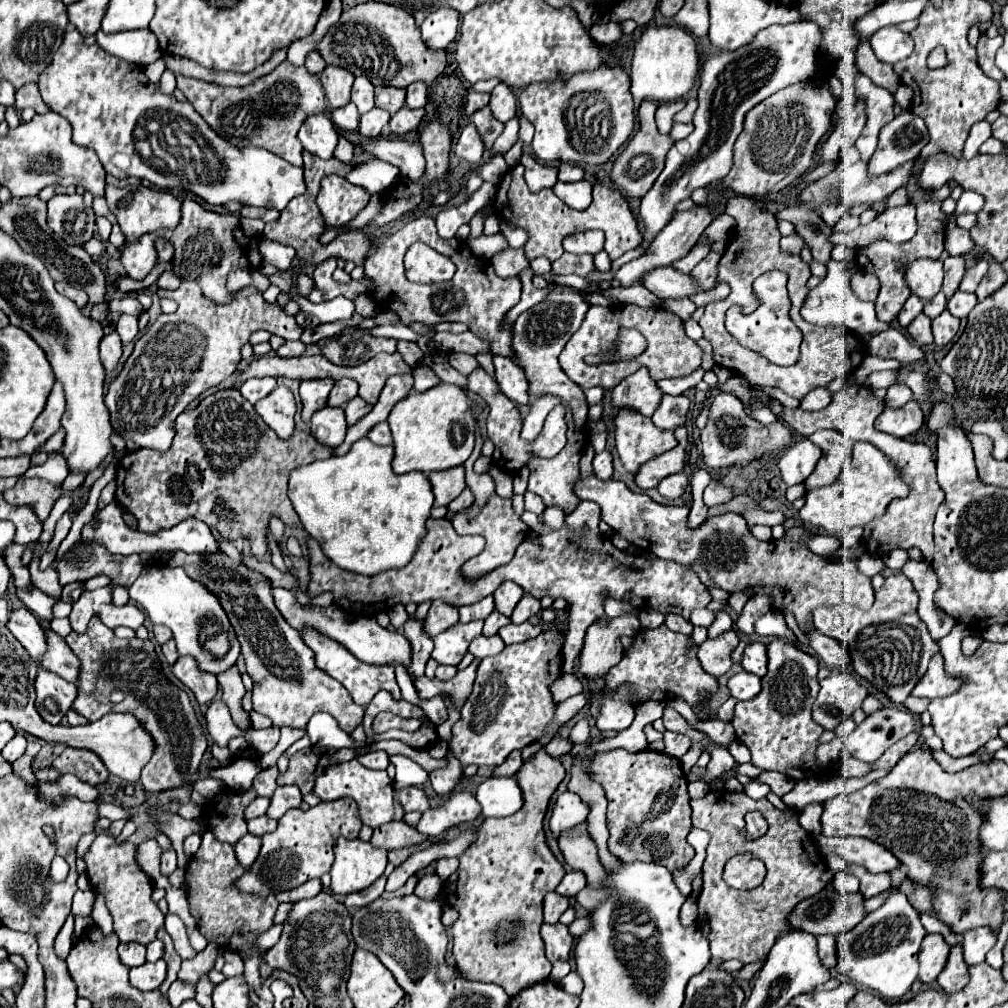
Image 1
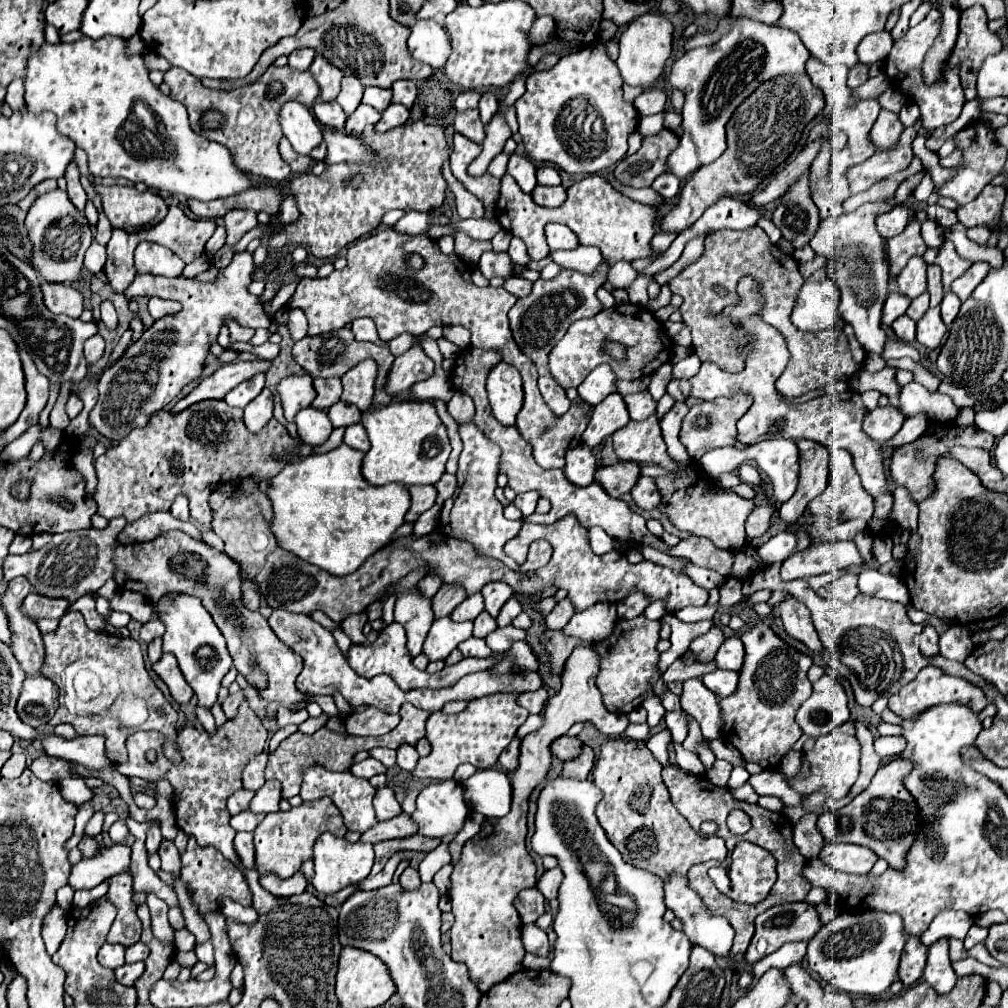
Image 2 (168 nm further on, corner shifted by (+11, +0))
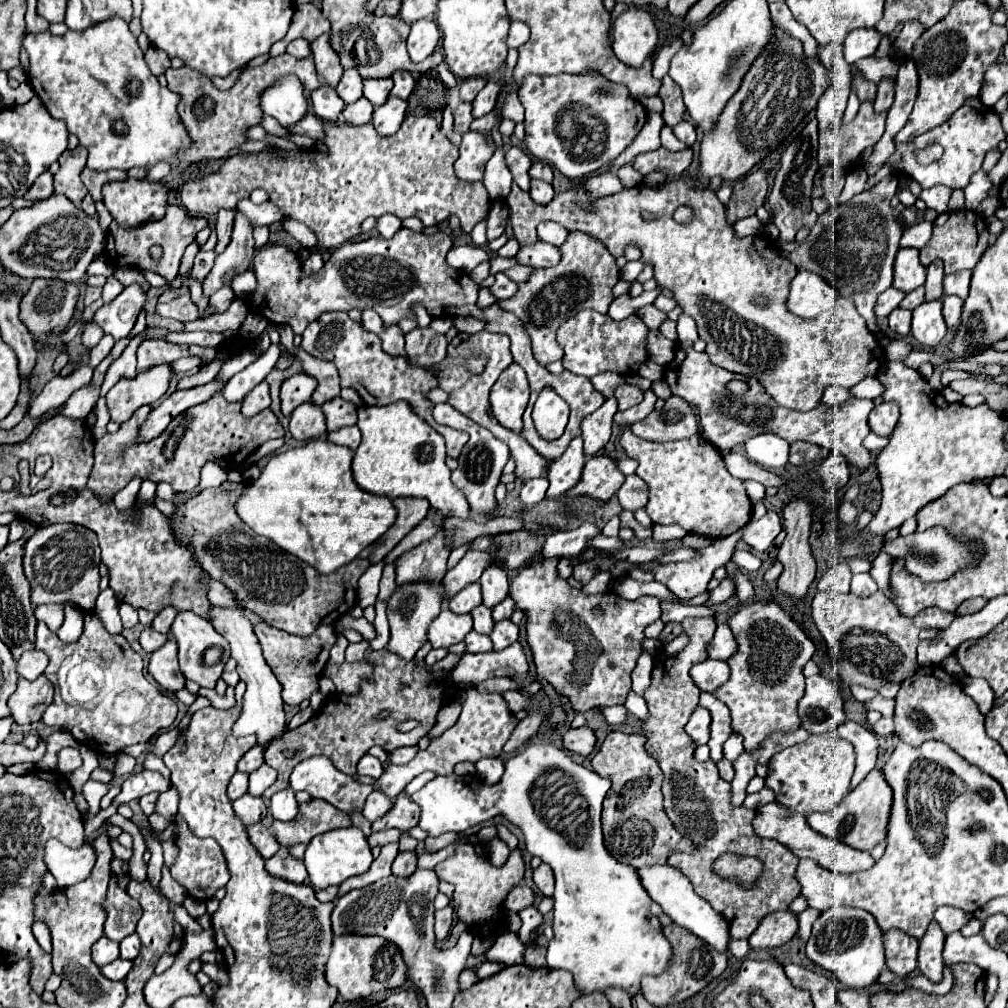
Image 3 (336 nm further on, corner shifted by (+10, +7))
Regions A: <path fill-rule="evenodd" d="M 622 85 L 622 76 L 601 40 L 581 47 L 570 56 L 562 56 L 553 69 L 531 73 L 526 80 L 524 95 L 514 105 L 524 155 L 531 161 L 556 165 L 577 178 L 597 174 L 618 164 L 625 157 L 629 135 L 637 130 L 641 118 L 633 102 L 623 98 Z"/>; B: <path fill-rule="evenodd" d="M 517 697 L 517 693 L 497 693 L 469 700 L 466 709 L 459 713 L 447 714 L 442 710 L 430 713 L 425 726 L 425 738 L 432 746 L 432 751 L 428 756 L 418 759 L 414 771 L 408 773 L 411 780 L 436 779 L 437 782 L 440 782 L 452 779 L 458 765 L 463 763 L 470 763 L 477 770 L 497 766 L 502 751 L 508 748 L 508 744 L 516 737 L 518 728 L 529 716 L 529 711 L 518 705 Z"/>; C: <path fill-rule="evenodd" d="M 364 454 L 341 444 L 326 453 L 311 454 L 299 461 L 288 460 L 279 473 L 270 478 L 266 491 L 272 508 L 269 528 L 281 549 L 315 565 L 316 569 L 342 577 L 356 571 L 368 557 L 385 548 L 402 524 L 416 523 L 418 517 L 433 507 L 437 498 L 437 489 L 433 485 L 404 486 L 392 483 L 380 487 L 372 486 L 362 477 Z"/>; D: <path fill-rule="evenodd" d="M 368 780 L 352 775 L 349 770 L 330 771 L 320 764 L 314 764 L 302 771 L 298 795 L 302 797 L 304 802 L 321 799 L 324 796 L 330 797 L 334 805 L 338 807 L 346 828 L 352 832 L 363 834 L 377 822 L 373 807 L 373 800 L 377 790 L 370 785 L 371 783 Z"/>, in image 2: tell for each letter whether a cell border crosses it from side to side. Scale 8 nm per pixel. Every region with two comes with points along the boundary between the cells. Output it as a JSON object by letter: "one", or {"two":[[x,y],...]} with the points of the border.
{"A":"one","B":"one","C":{"two":[[407,486],[410,504],[404,515],[405,521]]},"D":"one"}

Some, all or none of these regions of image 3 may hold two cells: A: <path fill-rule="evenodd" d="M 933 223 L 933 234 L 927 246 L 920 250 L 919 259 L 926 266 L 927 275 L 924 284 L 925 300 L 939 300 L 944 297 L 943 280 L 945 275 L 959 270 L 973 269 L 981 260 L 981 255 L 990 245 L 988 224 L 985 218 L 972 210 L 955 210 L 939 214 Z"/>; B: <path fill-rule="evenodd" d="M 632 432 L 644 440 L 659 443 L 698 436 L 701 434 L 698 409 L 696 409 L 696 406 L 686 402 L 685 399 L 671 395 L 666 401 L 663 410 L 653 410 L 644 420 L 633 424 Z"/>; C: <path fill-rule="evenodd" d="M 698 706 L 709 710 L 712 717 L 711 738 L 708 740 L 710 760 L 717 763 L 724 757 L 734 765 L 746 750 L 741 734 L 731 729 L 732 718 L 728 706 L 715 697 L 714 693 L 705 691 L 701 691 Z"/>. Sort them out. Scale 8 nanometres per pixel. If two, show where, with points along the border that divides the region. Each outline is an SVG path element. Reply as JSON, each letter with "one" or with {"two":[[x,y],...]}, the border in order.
{"A":{"two":[[926,266],[934,260],[939,260],[946,274]]},"B":"one","C":{"two":[[734,731],[724,742],[724,756]]}}

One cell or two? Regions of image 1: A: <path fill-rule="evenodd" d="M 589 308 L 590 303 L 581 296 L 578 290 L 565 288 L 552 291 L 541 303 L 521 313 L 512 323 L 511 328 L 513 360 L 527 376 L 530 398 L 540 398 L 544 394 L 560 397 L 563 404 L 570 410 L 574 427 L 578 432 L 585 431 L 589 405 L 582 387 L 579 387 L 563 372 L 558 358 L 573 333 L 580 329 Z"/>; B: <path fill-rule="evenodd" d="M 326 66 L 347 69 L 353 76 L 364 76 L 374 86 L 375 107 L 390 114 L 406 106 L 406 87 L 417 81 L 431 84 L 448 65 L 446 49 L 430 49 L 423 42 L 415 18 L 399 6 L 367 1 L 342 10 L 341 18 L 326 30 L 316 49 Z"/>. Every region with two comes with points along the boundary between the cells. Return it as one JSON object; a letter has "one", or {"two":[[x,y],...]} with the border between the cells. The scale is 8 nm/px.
{"A":"one","B":{"two":[[374,87],[391,85],[405,88]]}}

